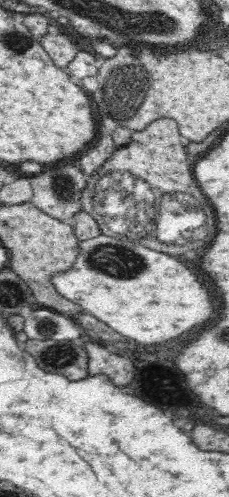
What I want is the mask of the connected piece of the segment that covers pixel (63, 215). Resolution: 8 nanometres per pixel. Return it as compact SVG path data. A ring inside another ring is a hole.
M73 161L73 163L75 165L65 163L65 167L52 167L51 169L45 167L40 174L29 178L33 189L31 202L47 215L66 223L72 223L76 215L83 211L81 197L88 182L88 178L80 171L76 162Z

